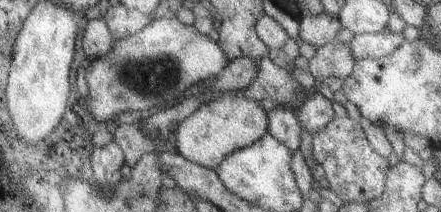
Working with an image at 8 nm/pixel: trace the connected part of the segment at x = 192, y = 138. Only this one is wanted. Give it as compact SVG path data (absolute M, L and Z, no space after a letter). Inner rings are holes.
M226 92L218 99L202 103L174 129L172 139L175 151L184 159L213 170L226 155L254 143L267 133L267 112L258 102Z

